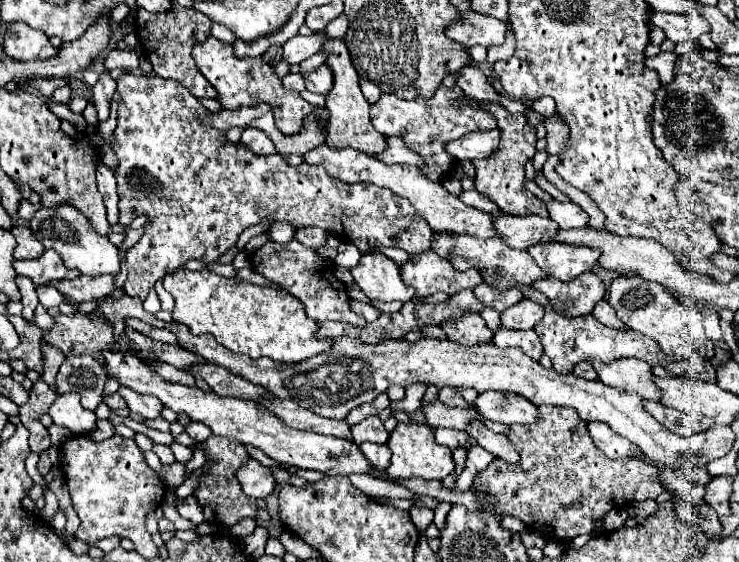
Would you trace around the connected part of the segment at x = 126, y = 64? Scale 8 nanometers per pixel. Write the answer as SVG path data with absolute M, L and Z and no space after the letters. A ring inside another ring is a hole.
M110 50L104 56L104 68L114 70L114 68L136 68L138 66L138 52L134 50Z

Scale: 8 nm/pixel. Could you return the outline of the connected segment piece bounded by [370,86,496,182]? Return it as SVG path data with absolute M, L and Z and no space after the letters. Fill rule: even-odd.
M440 86L436 90L436 94L432 98L428 98L428 102L424 102L424 98L400 100L396 96L382 94L380 100L376 104L372 104L370 118L372 118L374 128L380 134L402 138L408 148L416 150L416 154L420 154L424 158L424 166L420 166L420 172L428 180L442 182L452 174L454 164L456 164L452 154L448 154L448 150L444 150L448 140L456 140L474 130L496 128L496 118L492 118L492 114L488 114L488 110L472 108L468 102L464 102L464 98L466 98L466 94L460 86L456 86L456 88Z

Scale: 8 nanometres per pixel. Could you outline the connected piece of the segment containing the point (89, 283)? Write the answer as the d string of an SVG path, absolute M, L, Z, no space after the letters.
M80 276L76 280L64 280L64 282L48 282L50 286L56 286L56 290L76 304L86 300L98 300L116 290L112 276Z

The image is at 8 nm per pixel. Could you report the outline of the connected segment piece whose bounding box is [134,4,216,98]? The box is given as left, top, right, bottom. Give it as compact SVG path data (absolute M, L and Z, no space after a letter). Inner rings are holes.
M174 4L170 12L162 14L136 10L134 28L140 42L140 52L144 58L148 58L158 76L180 82L196 98L216 98L216 88L200 74L200 70L196 70L196 64L192 62L192 46L196 42L204 42L204 38L210 36L212 20L206 14L200 14L196 8L184 8L180 4Z

